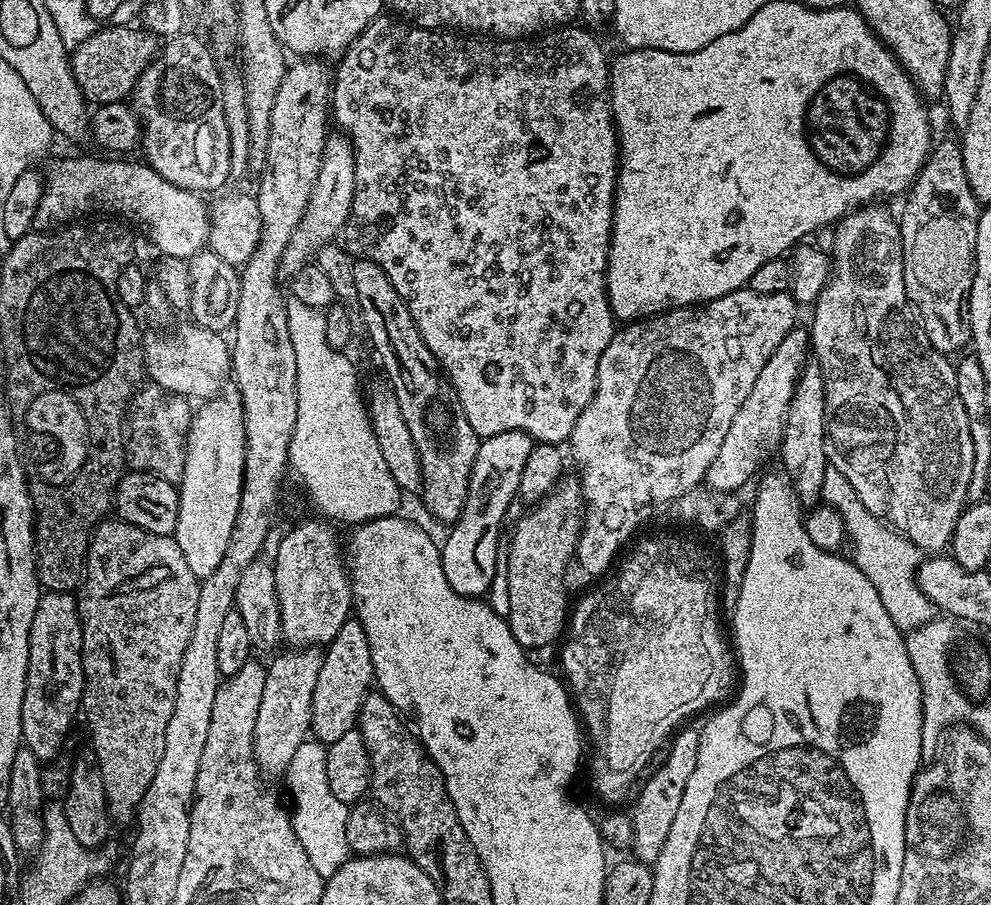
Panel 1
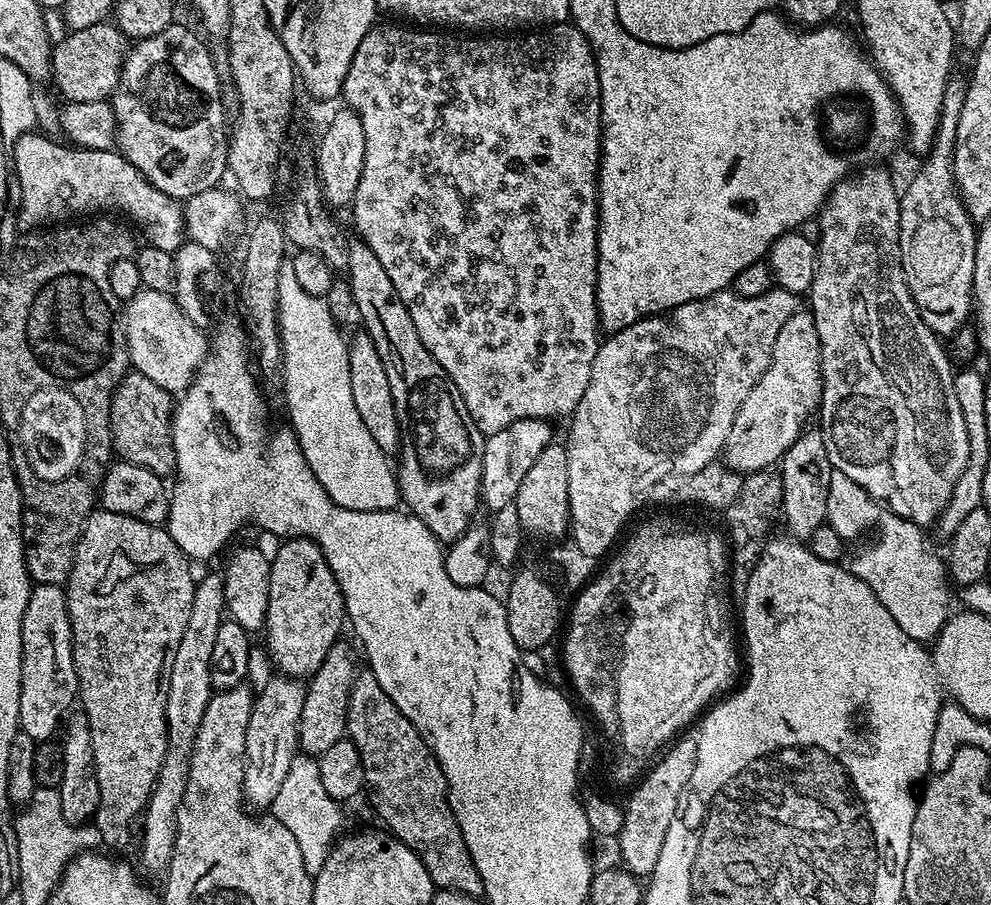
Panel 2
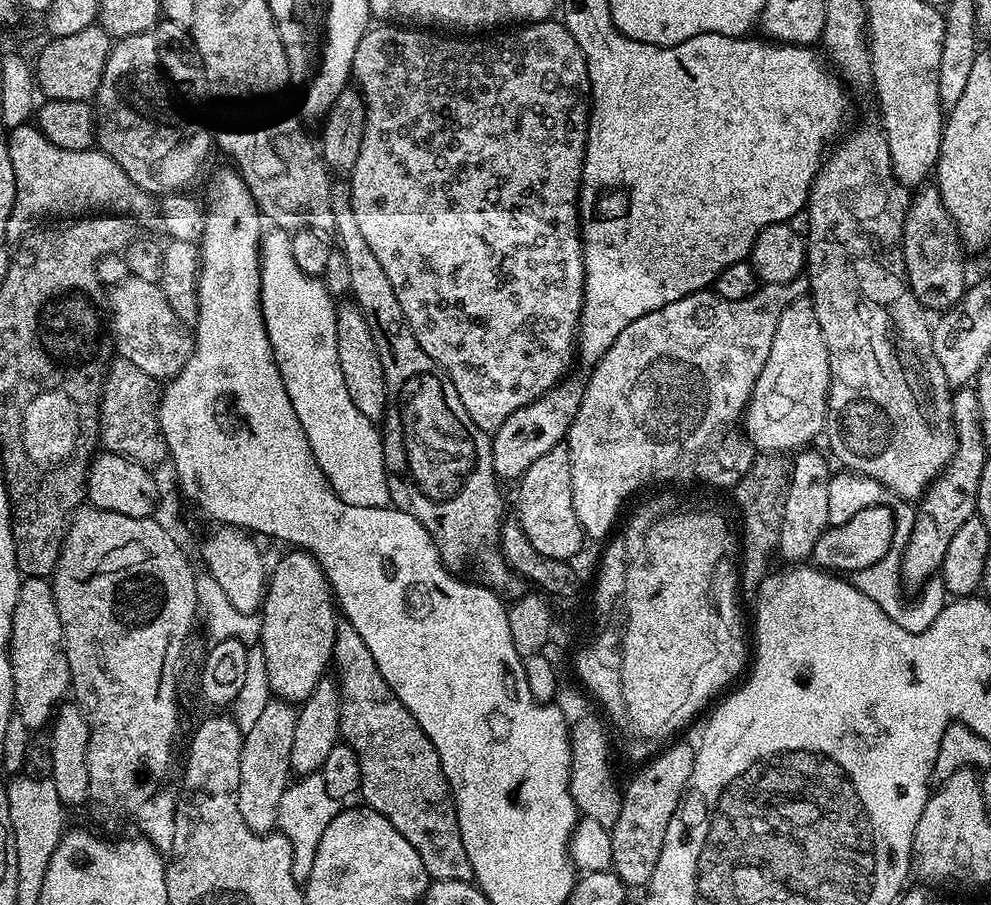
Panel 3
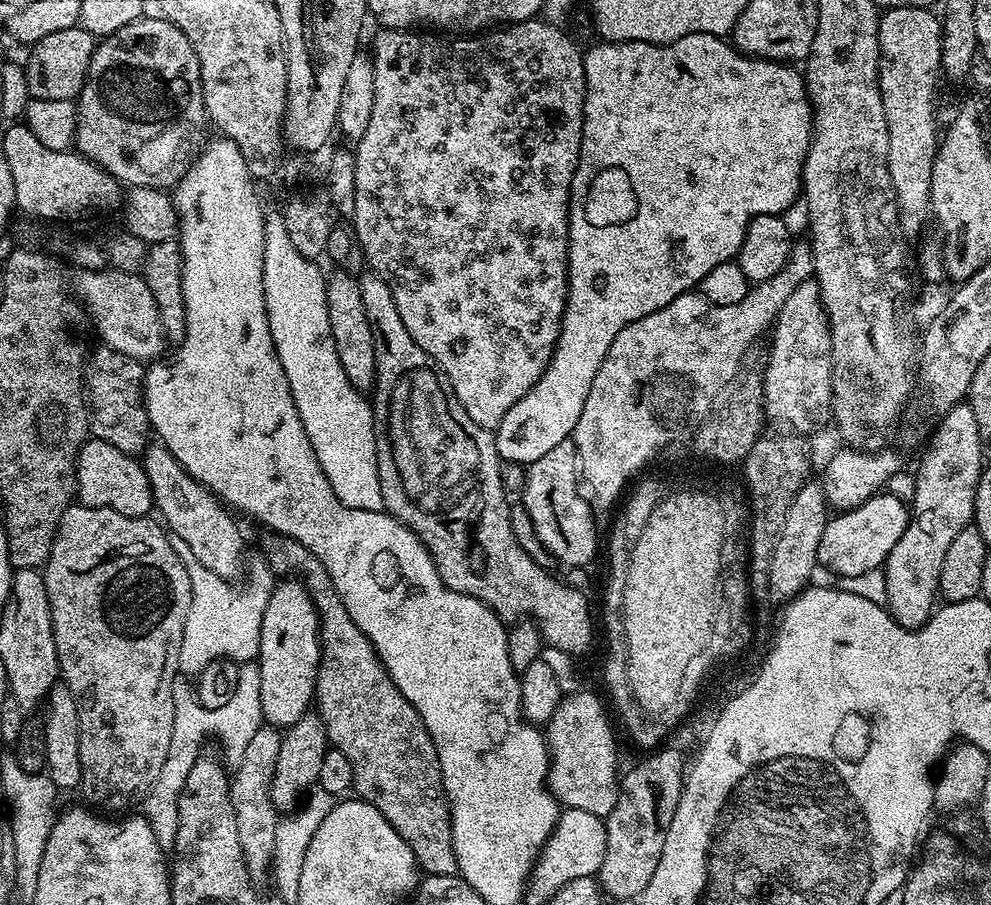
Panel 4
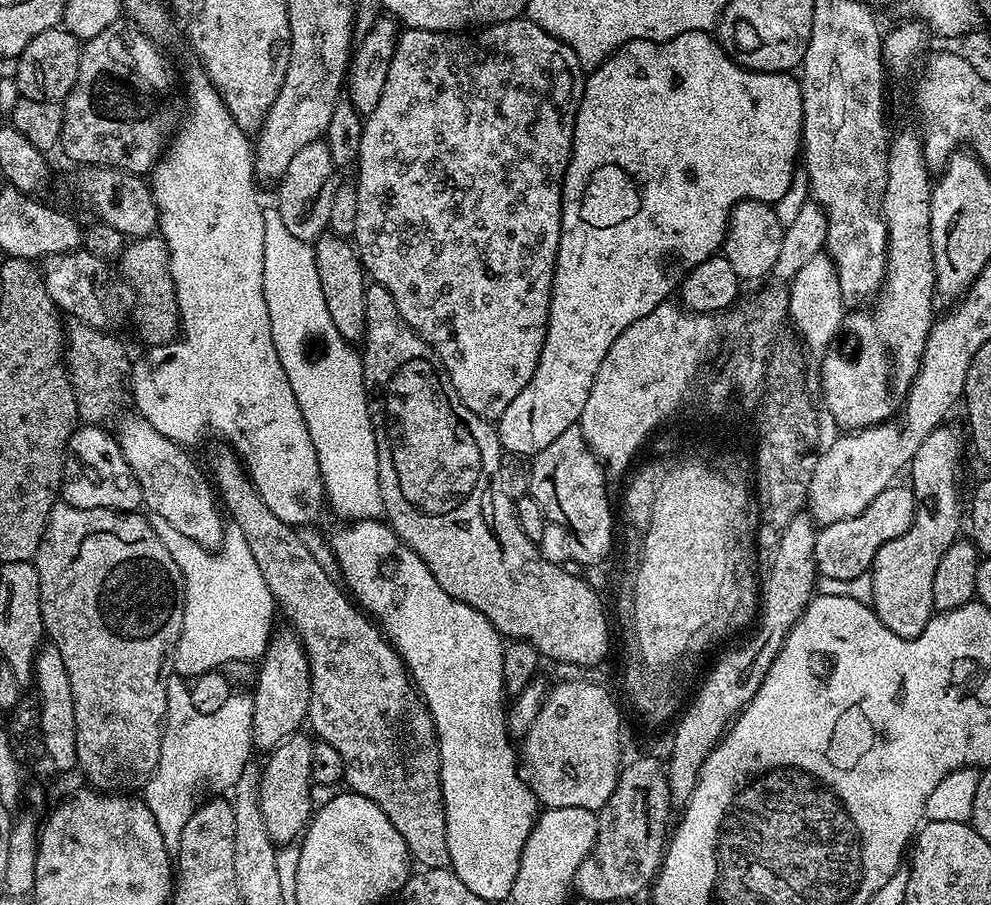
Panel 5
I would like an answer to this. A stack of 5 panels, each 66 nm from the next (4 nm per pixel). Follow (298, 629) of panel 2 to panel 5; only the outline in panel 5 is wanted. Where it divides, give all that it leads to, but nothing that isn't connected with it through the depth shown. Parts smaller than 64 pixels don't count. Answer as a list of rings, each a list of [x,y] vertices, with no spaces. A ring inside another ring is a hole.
[[[285,630],[277,631],[268,641],[268,648],[258,667],[260,673],[257,671],[254,676],[256,690],[251,693],[254,706],[252,743],[257,749],[271,750],[288,736],[297,735],[307,721],[310,706],[310,666],[304,647],[295,632]]]

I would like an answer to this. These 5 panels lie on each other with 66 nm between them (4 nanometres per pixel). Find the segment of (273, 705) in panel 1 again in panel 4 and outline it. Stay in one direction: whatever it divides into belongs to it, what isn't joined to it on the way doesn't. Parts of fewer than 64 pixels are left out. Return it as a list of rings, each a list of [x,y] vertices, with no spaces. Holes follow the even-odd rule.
[[[271,726],[260,728],[240,760],[235,761],[230,776],[230,802],[234,806],[234,822],[238,822],[238,842],[242,842],[244,861],[256,882],[260,882],[264,875],[267,877],[272,870],[278,813],[272,805],[270,786],[274,782],[274,766],[278,766],[280,738],[277,729]]]

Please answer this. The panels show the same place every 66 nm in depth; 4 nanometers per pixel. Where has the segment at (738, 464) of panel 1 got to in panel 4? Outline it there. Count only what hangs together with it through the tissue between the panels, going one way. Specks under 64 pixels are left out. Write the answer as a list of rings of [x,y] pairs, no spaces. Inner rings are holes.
[[[815,279],[802,282],[778,310],[776,322],[771,329],[772,349],[768,352],[768,365],[762,368],[764,381],[764,414],[769,421],[781,424],[781,429],[796,434],[812,432],[824,423],[832,420],[832,381],[834,365],[832,363],[832,327],[828,324],[828,315],[820,297],[820,288]]]

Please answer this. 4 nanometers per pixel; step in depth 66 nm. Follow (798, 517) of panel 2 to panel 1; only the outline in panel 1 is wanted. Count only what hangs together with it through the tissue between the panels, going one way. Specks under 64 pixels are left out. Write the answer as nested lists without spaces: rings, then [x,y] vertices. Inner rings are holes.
[[[805,363],[796,383],[796,393],[784,423],[784,437],[780,439],[778,457],[784,463],[783,475],[792,485],[801,505],[816,506],[821,503],[820,491],[828,462],[828,432],[824,429],[826,418],[826,390],[820,365]]]

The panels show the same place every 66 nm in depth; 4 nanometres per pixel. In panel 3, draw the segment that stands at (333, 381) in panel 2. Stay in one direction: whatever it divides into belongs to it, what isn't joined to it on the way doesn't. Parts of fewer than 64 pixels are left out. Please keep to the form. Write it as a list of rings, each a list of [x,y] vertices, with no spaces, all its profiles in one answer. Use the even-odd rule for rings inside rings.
[[[273,226],[263,233],[260,241],[260,309],[270,338],[272,359],[276,361],[282,374],[286,394],[290,394],[294,414],[298,414],[298,422],[302,422],[302,430],[306,430],[310,450],[318,466],[322,466],[322,474],[326,474],[330,486],[336,491],[338,498],[342,498],[342,502],[350,502],[354,506],[385,507],[389,499],[382,432],[373,420],[366,418],[366,414],[358,410],[358,406],[354,406],[354,401],[346,390],[346,381],[342,379],[336,337],[337,305],[323,279],[307,276],[299,269],[298,262],[294,262],[291,235]]]

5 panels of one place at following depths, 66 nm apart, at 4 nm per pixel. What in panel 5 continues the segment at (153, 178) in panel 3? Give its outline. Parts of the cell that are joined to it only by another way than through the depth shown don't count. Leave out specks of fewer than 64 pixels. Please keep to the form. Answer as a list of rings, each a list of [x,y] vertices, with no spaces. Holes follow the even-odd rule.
[[[117,22],[102,30],[94,38],[83,41],[80,50],[80,65],[78,66],[78,78],[70,90],[70,94],[62,101],[64,117],[62,118],[62,134],[60,135],[59,151],[64,151],[76,166],[99,166],[101,168],[121,168],[124,172],[134,172],[137,174],[151,173],[156,167],[157,160],[160,159],[165,151],[166,145],[173,135],[174,129],[178,124],[178,112],[172,105],[172,72],[168,69],[168,64],[164,61],[164,56],[160,53],[160,48],[147,36],[145,29],[140,26],[133,26],[131,23]]]

